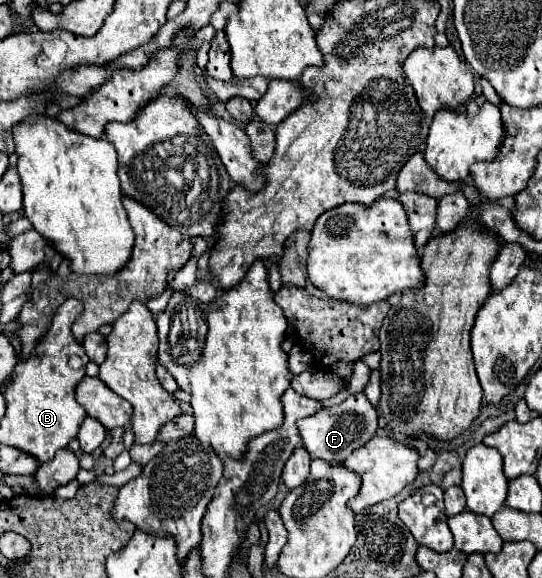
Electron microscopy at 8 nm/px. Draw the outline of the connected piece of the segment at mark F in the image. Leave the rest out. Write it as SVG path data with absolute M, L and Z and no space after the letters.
M355 393L349 395L341 405L323 407L315 415L299 419L297 429L311 459L323 459L329 465L341 465L355 449L359 449L373 437L373 433L377 431L377 411L369 403L365 393Z

